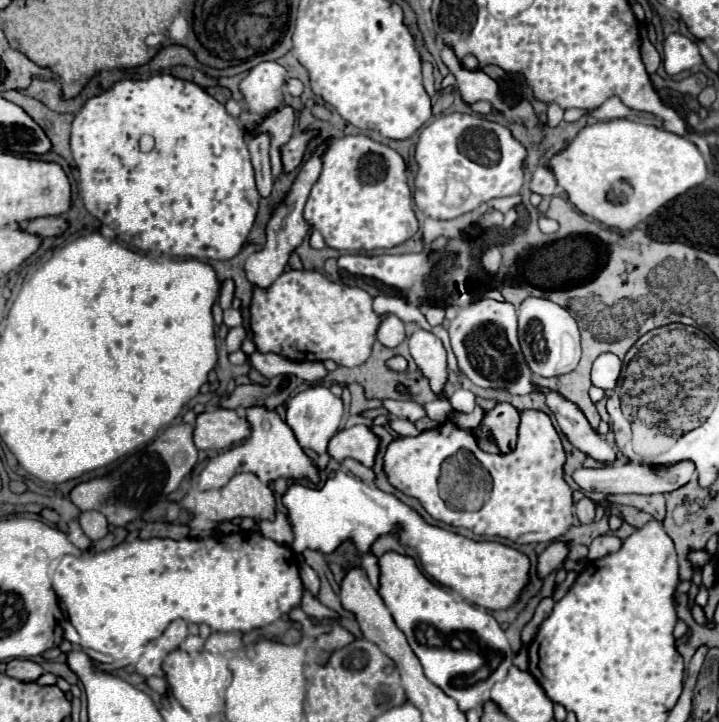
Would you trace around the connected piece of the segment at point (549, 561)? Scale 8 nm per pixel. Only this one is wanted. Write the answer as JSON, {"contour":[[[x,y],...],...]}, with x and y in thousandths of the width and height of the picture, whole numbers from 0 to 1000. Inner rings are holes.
{"contour":[[[773,748],[768,751],[751,770],[748,770],[748,795],[757,801],[765,792],[771,792],[790,770],[790,751],[784,748]]]}

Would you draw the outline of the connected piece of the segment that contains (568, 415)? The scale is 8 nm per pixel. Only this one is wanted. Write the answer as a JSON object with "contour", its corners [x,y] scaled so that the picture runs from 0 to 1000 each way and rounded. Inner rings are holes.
{"contour":[[[754,540],[754,543],[759,546],[759,557],[765,568],[773,573],[779,596],[790,604],[790,609],[804,623],[815,626],[832,640],[846,640],[846,643],[854,640],[857,634],[854,620],[832,598],[821,593],[818,582],[812,579],[812,573],[804,568],[801,560],[782,551],[776,543],[765,543],[765,540]]]}

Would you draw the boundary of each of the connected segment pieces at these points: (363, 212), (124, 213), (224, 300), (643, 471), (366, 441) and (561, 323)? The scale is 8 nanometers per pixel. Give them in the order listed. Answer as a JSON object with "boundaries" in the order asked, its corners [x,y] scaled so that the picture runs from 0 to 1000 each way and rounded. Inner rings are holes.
{"boundaries":[[[[506,186],[465,194],[451,213],[451,233],[426,280],[423,302],[448,321],[453,341],[467,346],[506,349],[559,338],[581,321],[562,219]]],[[[217,102],[206,111],[170,111],[159,116],[159,122],[147,125],[145,130],[125,136],[103,161],[97,184],[97,206],[106,230],[111,233],[111,263],[114,263],[114,277],[120,291],[136,302],[142,310],[153,313],[161,319],[164,330],[186,343],[195,343],[200,349],[220,349],[220,352],[234,352],[234,355],[264,355],[264,357],[295,357],[295,360],[320,360],[325,357],[334,346],[337,338],[345,330],[345,321],[353,310],[356,294],[359,294],[359,280],[362,269],[356,263],[356,249],[353,249],[353,233],[348,224],[345,202],[339,194],[339,186],[334,188],[334,175],[331,163],[323,163],[314,150],[298,139],[284,122],[278,122],[270,114],[256,114],[234,102]],[[200,186],[214,186],[214,205],[209,211],[197,211],[192,202],[192,194]]],[[[314,388],[314,391],[309,391],[309,402],[306,402],[306,424],[309,424],[309,429],[314,429],[314,427],[320,427],[320,421],[323,421],[323,410],[325,410],[325,391],[323,388]]],[[[957,637],[932,643],[932,645],[904,645],[904,643],[868,643],[868,645],[843,645],[843,648],[804,648],[798,654],[798,665],[804,673],[815,681],[837,681],[837,684],[926,684],[937,681],[940,676],[949,676],[951,670],[960,668],[968,645]]],[[[490,590],[481,596],[470,596],[467,604],[456,612],[456,629],[465,637],[492,634],[506,645],[520,643],[520,632],[526,623],[526,607],[509,590]]],[[[732,413],[720,427],[720,468],[737,512],[768,524],[796,515],[807,499],[807,454],[798,438],[762,413]]]]}

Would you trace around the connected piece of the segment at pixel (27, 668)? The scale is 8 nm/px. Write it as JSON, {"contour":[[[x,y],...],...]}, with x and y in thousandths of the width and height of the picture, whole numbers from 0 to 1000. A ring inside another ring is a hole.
{"contour":[[[22,911],[22,914],[11,917],[8,934],[22,942],[31,942],[31,945],[45,945],[58,934],[58,922],[39,911]]]}

